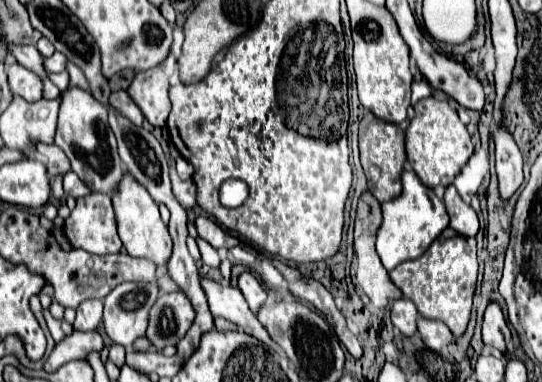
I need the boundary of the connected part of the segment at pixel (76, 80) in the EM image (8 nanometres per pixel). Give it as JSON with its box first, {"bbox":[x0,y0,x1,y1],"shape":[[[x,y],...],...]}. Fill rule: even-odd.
{"bbox":[66,61,90,89],"shape":[[[68,61],[68,65],[66,65],[66,71],[68,71],[68,75],[70,75],[68,89],[70,89],[70,87],[90,89],[90,87],[88,87],[88,79],[86,79],[86,75],[84,75],[84,73],[82,73],[82,69],[80,69],[80,67],[76,67],[72,61]]]}

